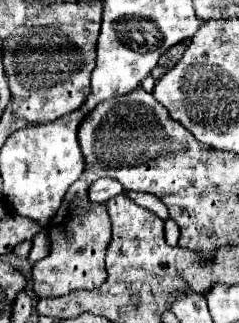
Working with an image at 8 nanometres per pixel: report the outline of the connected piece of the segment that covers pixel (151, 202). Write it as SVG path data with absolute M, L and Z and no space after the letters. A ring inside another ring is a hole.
M125 191L125 195L127 195L129 199L133 199L139 207L145 207L145 209L153 211L153 213L155 213L157 217L161 217L163 221L169 219L169 211L167 211L165 205L161 203L161 199L149 195L149 193L129 193L129 191Z

